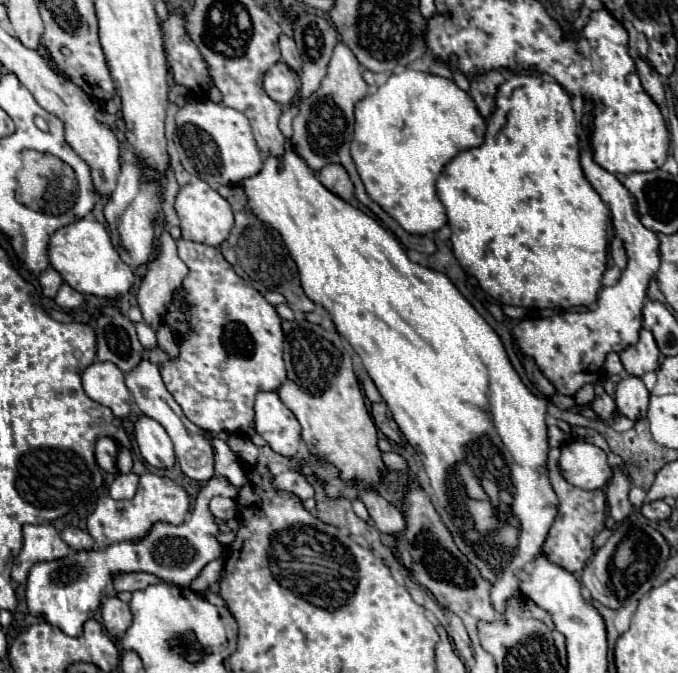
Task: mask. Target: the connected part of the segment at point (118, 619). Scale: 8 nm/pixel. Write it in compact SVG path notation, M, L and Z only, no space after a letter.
M105 597L103 599L101 617L103 617L103 627L107 629L109 637L121 637L133 619L129 605L123 603L119 597Z

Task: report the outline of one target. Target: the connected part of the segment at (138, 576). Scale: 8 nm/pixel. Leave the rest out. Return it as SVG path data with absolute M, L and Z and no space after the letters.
M127 573L127 575L117 575L113 585L115 585L115 591L139 591L139 589L145 589L147 585L153 585L153 583L159 583L161 579L155 577L155 575L149 575L149 573Z

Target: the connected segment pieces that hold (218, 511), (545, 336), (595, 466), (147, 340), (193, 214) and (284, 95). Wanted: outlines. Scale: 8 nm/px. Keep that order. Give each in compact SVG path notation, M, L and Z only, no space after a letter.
M213 497L209 503L209 509L217 519L237 517L237 501L229 497Z
M589 147L581 153L581 165L593 189L601 195L605 203L609 203L615 233L623 239L627 251L627 267L623 269L619 281L613 287L603 287L599 291L597 311L563 313L543 319L523 319L513 327L513 337L521 353L525 357L531 357L541 369L541 373L563 395L575 395L583 385L597 383L601 375L593 375L593 373L601 373L607 353L611 351L621 353L623 349L639 341L639 331L643 321L643 301L647 297L649 281L655 277L661 263L657 233L641 225L633 195L621 185L621 181L615 175L607 173L591 159Z
M585 441L567 443L561 449L559 467L571 485L589 491L601 489L613 477L605 451Z
M137 323L137 335L139 335L139 341L145 347L145 351L157 349L157 335L155 335L155 331L149 325Z
M195 179L189 185L179 189L175 197L175 211L179 217L179 227L181 227L183 237L197 243L219 245L229 237L229 231L233 227L233 213L231 213L229 203L201 179Z
M277 61L263 77L263 87L267 91L267 95L281 103L287 105L297 97L297 73L293 69L289 69L283 61Z

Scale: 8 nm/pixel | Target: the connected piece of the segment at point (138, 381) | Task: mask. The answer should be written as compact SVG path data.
M145 355L139 365L131 371L125 373L125 385L129 387L129 391L133 393L135 397L135 403L139 407L141 413L153 417L155 421L159 421L167 435L171 437L173 445L175 445L175 455L177 455L177 461L183 469L183 473L195 481L209 481L213 477L213 447L209 445L207 437L201 435L201 429L197 425L193 425L181 411L181 407L175 403L173 395L167 391L163 379L161 379L161 371L159 371L159 365L151 363L149 357Z

